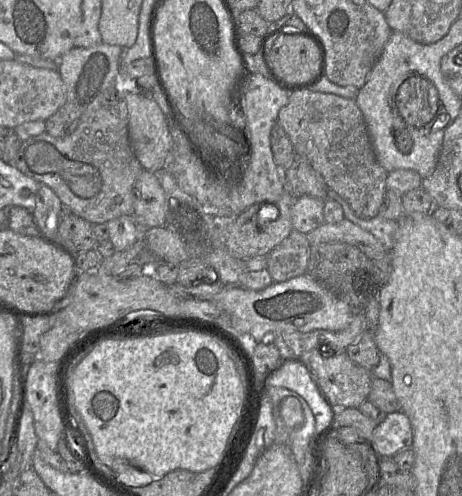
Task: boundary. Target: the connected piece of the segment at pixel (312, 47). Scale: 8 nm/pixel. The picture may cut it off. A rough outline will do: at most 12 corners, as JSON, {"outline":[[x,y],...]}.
{"outline":[[298,35],[272,37],[266,58],[288,85],[316,80],[320,47]]}

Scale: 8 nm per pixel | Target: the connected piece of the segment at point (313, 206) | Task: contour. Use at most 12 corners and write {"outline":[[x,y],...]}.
{"outline":[[297,198],[293,230],[307,234],[322,225],[325,201]]}

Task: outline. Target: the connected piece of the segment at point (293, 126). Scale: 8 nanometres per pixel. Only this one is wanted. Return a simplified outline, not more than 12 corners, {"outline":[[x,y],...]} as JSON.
{"outline":[[291,92],[277,122],[358,217],[388,172],[355,100]]}

